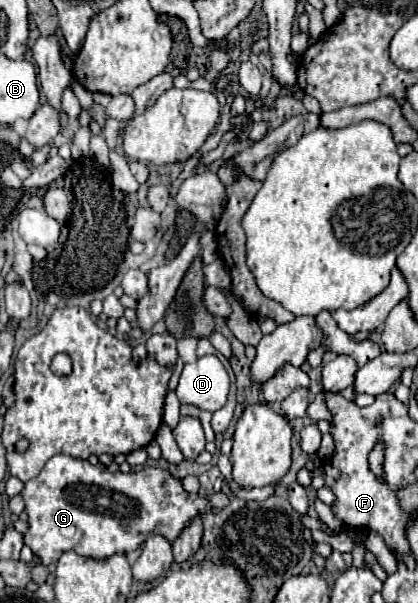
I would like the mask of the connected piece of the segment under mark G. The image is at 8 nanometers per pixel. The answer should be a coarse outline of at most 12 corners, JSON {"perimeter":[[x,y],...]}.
{"perimeter":[[54,455],[20,495],[24,545],[128,553],[222,509],[158,467]]}

